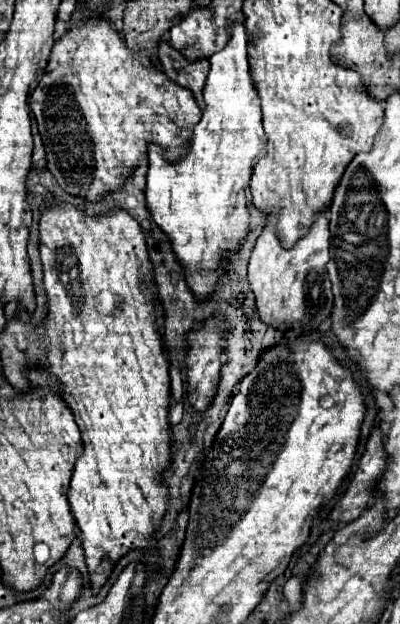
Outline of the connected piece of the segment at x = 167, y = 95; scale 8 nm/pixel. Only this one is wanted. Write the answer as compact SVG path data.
M95 19L95 21L83 21L79 23L75 29L71 29L69 33L65 33L55 45L53 45L53 51L51 51L51 59L47 63L47 69L37 85L37 89L33 91L31 95L31 111L37 119L37 125L39 125L39 133L41 133L41 139L43 139L43 145L45 145L45 153L47 153L47 169L53 173L53 177L59 181L59 185L63 187L65 193L69 195L75 195L75 197L81 197L85 199L87 203L99 203L107 193L113 193L113 191L119 191L127 177L133 175L133 171L141 165L141 157L147 157L147 145L149 143L155 143L163 149L165 153L165 159L169 159L171 163L177 163L179 159L183 159L189 151L189 139L191 139L191 133L193 133L193 127L197 125L197 119L201 119L201 109L199 105L195 103L193 95L189 93L189 89L183 89L179 85L175 85L173 81L169 81L169 77L163 73L161 67L153 65L145 55L133 55L127 47L125 47L125 41L119 37L119 33L113 29L113 25L107 21L107 19Z

